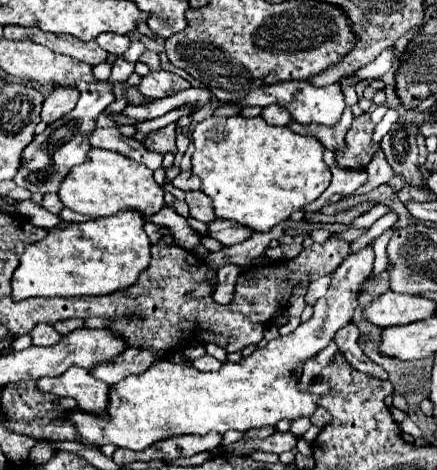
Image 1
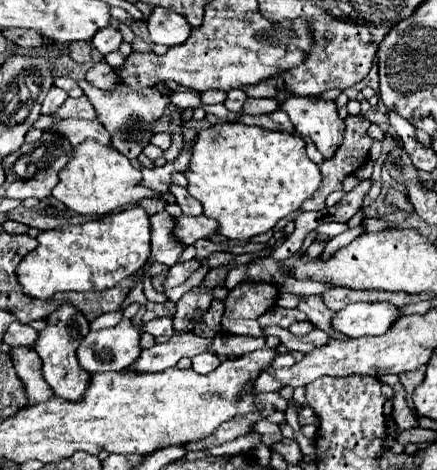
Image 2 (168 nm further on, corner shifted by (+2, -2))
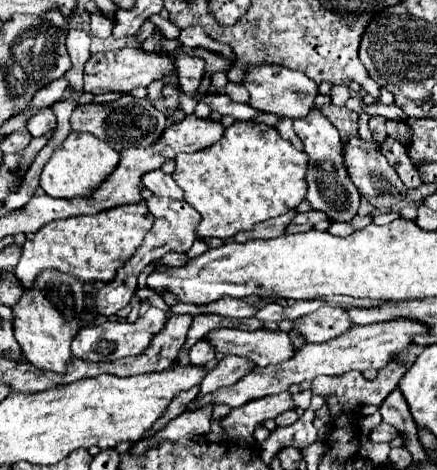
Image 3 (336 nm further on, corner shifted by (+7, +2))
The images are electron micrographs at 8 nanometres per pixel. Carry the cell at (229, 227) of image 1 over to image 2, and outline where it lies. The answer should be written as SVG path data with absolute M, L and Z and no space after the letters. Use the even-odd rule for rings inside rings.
M178 216L174 218L176 226L174 226L174 236L178 238L180 244L184 246L194 246L196 240L200 238L208 238L210 234L216 232L216 222L212 218L206 216Z

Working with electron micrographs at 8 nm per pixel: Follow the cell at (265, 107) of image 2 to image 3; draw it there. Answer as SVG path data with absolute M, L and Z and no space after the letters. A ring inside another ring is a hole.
M227 84L225 86L225 90L227 90L227 96L233 100L233 102L249 102L249 92L245 90L245 86L243 84Z

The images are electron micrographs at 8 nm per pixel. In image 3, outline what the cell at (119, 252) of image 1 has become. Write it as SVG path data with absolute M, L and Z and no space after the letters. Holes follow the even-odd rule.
M145 202L115 206L95 216L75 216L49 222L49 226L43 226L37 234L27 234L15 276L21 280L23 288L33 286L43 270L59 270L83 284L111 282L117 270L137 252L153 222L155 218Z

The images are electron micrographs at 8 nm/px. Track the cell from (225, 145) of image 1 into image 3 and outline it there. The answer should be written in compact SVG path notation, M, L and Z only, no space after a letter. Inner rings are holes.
M237 120L213 146L193 152L189 156L177 156L175 160L177 168L173 172L173 180L183 188L185 202L189 202L201 214L201 224L195 230L201 238L231 238L237 232L253 230L255 224L297 208L299 202L305 198L305 174L309 164L307 154L297 150L289 140L283 140L279 132L267 124Z

